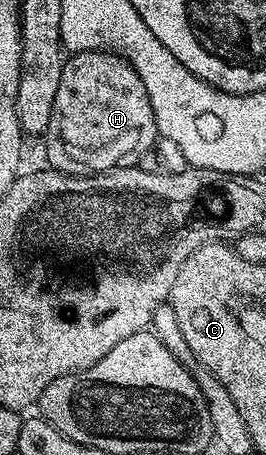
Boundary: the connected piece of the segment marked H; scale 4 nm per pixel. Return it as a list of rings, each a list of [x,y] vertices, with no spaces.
[[[109,51],[72,54],[63,64],[46,139],[50,166],[64,173],[110,171],[122,155],[149,150],[157,132],[153,105],[149,105],[149,93],[145,93],[141,77],[121,55]]]

